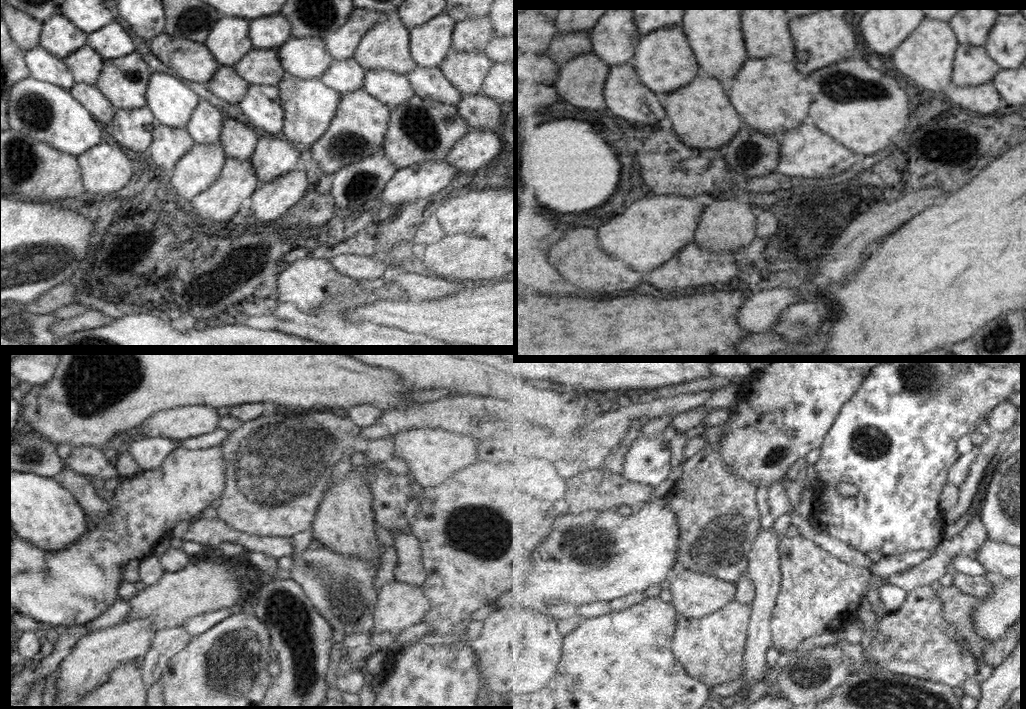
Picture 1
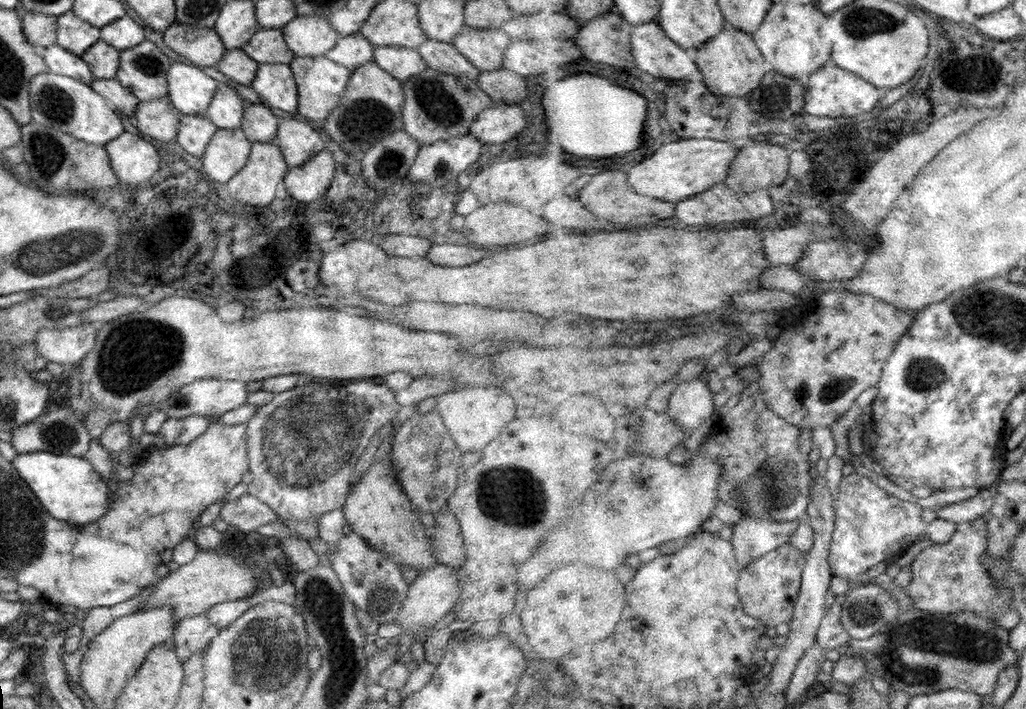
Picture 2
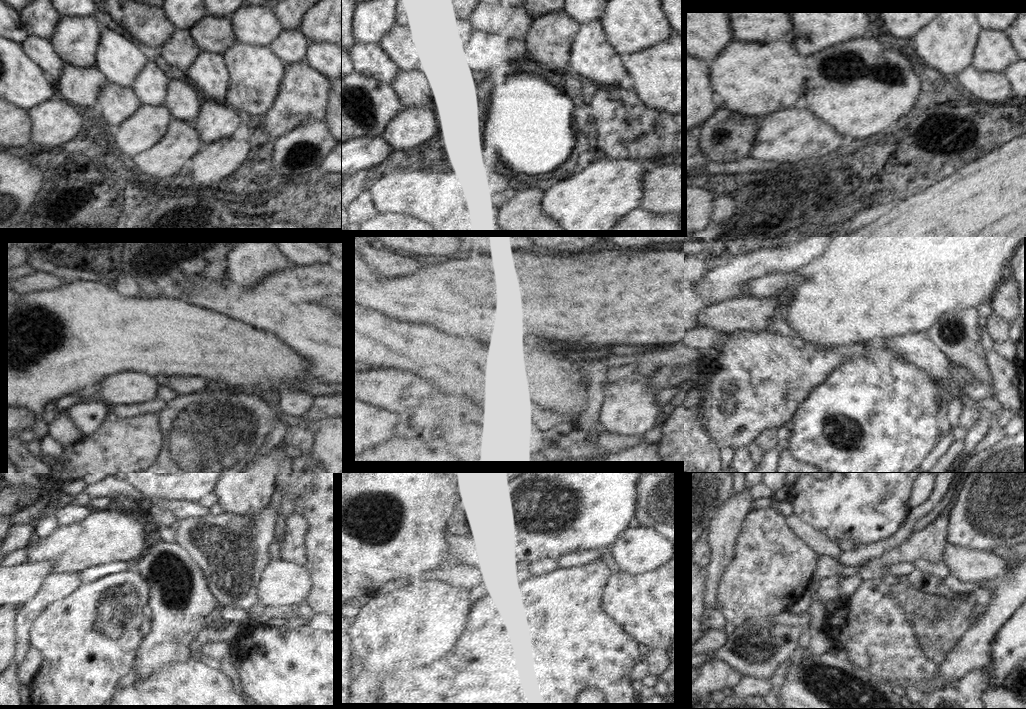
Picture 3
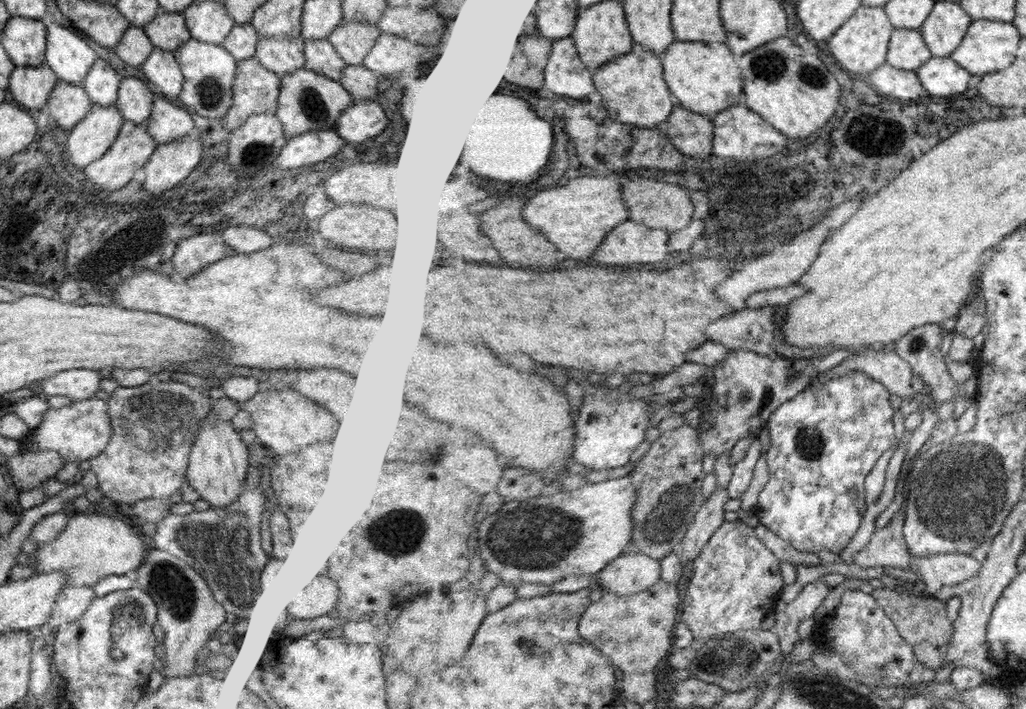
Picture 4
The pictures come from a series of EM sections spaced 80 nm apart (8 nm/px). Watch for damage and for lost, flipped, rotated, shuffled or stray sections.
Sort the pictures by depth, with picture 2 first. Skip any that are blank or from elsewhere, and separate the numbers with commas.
2, 1, 3, 4

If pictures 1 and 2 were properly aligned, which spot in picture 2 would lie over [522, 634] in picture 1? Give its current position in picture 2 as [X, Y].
[583, 582]

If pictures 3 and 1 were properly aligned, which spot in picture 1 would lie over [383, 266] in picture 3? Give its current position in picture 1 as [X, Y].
[433, 292]

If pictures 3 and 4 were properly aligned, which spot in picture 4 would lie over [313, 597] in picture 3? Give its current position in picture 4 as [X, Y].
[339, 610]

